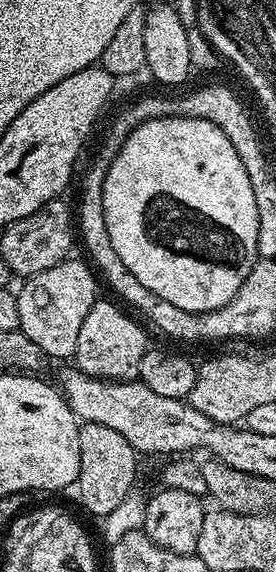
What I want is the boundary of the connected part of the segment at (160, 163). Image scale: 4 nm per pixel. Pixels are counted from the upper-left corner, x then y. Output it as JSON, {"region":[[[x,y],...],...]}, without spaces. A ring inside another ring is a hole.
{"region":[[[163,116],[160,119],[146,119],[144,123],[135,124],[134,129],[127,134],[127,139],[121,145],[121,149],[115,155],[115,160],[111,162],[110,169],[105,173],[105,185],[103,186],[103,208],[105,209],[105,225],[107,232],[111,238],[113,249],[117,249],[117,253],[121,257],[121,261],[125,261],[125,269],[129,269],[129,273],[133,273],[133,277],[137,277],[137,281],[141,281],[141,285],[145,285],[145,289],[149,289],[157,297],[161,297],[165,301],[169,301],[169,305],[177,305],[177,309],[185,309],[186,311],[212,311],[219,309],[223,303],[228,303],[232,295],[237,293],[237,289],[247,279],[247,272],[251,271],[255,262],[257,262],[257,244],[255,241],[255,202],[253,201],[253,185],[247,183],[247,174],[245,169],[239,166],[239,155],[231,149],[229,137],[225,137],[221,133],[221,129],[217,129],[209,121],[204,119],[190,119],[183,116]]]}

